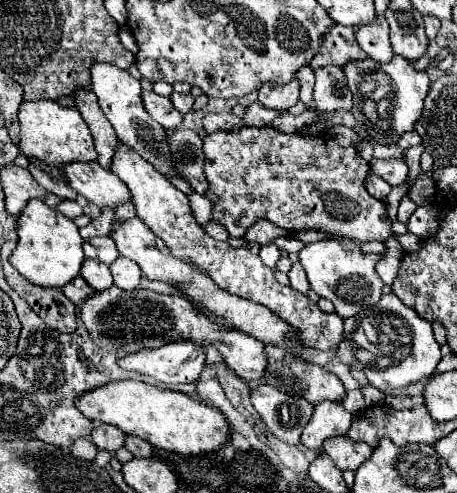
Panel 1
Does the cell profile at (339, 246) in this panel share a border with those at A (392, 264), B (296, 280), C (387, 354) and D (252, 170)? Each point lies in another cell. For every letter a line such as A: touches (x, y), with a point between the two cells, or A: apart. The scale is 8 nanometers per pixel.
A: touches (377, 272)
B: touches (305, 273)
C: touches (365, 310)
D: touches (347, 237)

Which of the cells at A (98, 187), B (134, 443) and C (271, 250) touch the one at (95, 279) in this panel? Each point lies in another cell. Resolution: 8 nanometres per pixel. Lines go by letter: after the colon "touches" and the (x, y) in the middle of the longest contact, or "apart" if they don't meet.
A: apart
B: apart
C: apart

